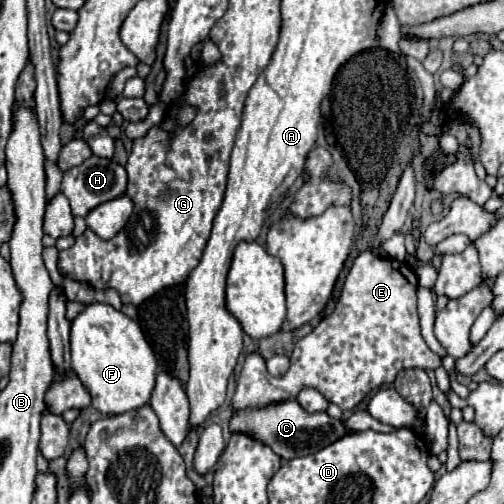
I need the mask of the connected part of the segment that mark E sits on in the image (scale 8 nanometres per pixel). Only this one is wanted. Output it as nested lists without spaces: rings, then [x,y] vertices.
[[[370,251],[360,253],[346,276],[334,312],[296,342],[290,370],[284,376],[272,378],[260,354],[246,358],[232,398],[234,410],[264,408],[294,400],[302,388],[316,388],[328,402],[338,404],[342,410],[352,410],[372,390],[392,384],[404,368],[436,370],[440,356],[428,348],[420,334],[416,290],[418,278],[406,262],[378,257]]]

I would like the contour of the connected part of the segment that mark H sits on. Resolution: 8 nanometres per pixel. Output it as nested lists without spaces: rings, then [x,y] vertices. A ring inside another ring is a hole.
[[[90,156],[80,166],[74,166],[74,168],[64,172],[60,192],[70,200],[70,208],[72,208],[74,216],[86,216],[98,204],[108,202],[112,198],[118,198],[118,196],[122,196],[126,192],[126,170],[120,164],[116,164],[116,162],[108,160],[108,158]]]

